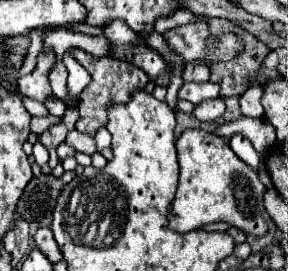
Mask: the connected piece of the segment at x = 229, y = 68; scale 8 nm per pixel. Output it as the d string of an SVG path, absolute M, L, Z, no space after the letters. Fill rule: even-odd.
M212 19L210 27L212 27L212 33L214 33L212 37L216 37L216 33L224 35L224 33L230 31L230 33L238 35L242 45L244 45L244 49L234 59L210 63L210 81L218 83L222 87L220 97L228 97L228 95L240 97L246 91L250 73L260 69L260 65L262 65L262 61L264 61L264 57L268 55L270 49L262 41L258 41L254 35L232 25L226 19Z

